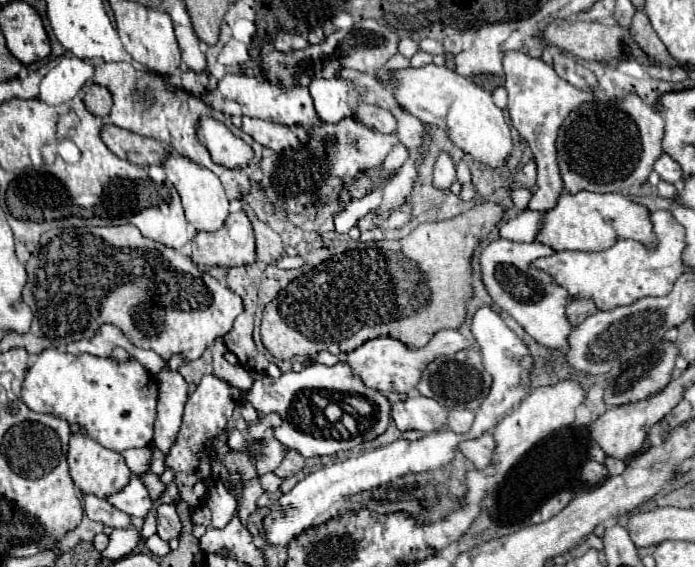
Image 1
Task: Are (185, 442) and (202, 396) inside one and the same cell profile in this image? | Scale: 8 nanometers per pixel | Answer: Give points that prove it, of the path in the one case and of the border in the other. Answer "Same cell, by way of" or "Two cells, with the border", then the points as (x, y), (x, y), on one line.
Same cell, by way of (185, 439)

